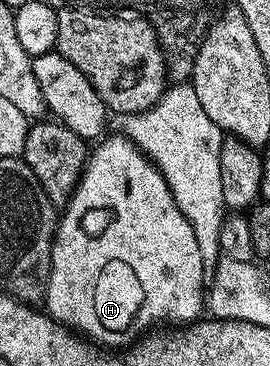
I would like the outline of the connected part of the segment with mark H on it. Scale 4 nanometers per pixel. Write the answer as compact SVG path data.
M123 135L103 140L91 149L84 173L59 213L43 303L48 304L47 315L57 325L67 326L93 345L124 350L152 330L147 328L154 327L156 320L169 320L176 324L172 326L187 326L201 319L203 312L200 311L206 308L206 289L193 221L178 210L160 169Z

